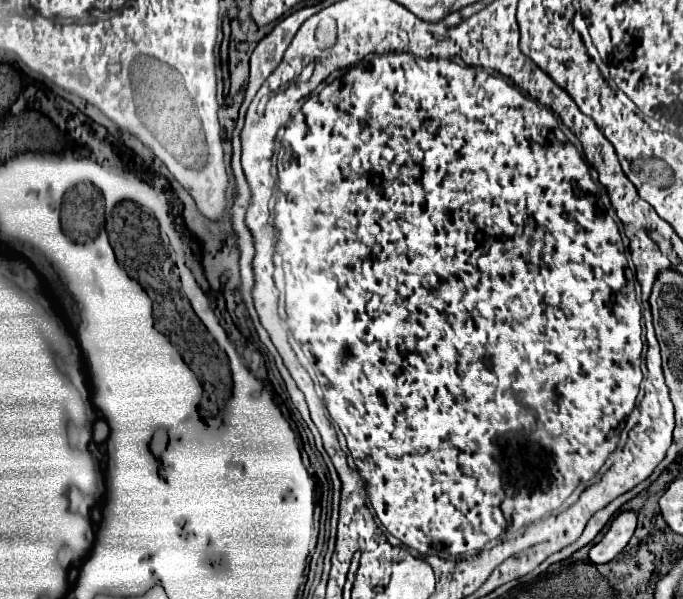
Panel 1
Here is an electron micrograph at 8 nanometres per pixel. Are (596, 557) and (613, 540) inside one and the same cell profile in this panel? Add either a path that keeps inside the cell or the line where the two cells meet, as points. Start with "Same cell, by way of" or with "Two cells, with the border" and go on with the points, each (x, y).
Same cell, by way of (599, 558)

